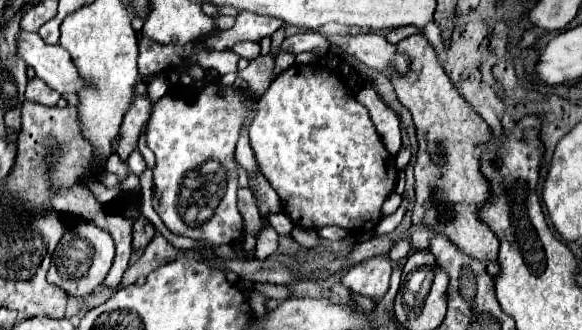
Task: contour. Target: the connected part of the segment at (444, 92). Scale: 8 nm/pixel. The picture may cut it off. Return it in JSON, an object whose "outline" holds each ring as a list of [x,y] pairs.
{"outline":[[[413,34],[397,44],[399,52],[411,56],[411,72],[407,76],[393,76],[393,86],[405,108],[413,114],[419,138],[419,152],[415,162],[415,208],[413,226],[405,232],[405,240],[413,234],[417,224],[425,224],[431,234],[443,232],[463,252],[479,260],[497,260],[497,240],[487,232],[475,212],[487,200],[487,180],[479,170],[475,148],[491,138],[487,122],[473,112],[473,108],[459,96],[449,76],[445,74],[435,50],[423,34]]]}

